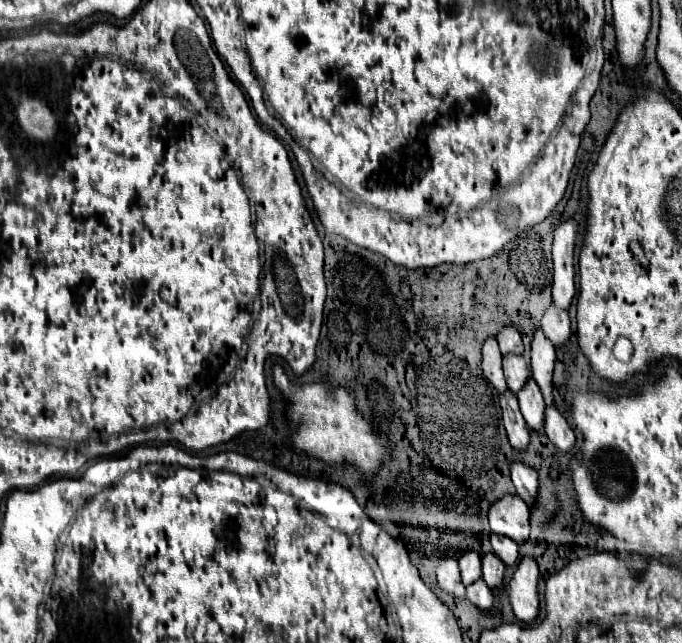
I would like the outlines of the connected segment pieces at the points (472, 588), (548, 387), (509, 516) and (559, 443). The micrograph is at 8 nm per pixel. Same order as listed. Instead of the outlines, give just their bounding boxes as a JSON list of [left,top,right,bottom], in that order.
[[466,579,494,609],[532,329,554,405],[488,495,530,543],[544,407,574,451]]

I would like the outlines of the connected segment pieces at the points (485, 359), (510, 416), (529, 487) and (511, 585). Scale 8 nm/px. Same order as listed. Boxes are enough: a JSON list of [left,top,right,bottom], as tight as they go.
[[482,337,506,391],[500,391,530,449],[510,461,538,505],[504,555,538,623]]

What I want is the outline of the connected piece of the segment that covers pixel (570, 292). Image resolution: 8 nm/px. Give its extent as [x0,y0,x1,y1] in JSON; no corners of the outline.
[552,219,578,309]

